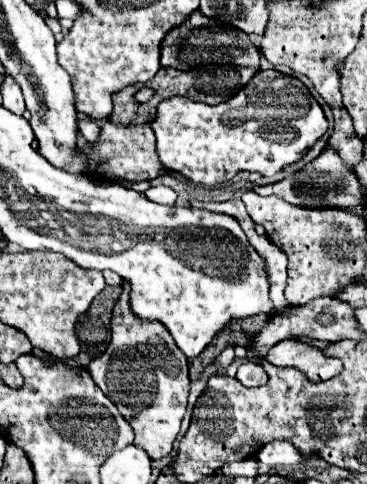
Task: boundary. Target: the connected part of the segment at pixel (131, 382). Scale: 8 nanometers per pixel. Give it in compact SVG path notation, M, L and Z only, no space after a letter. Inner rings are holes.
M122 284L122 294L112 310L112 340L100 358L88 364L88 372L96 386L116 402L124 418L134 428L134 442L142 446L152 460L160 460L172 452L172 444L180 432L180 422L188 402L188 358L176 346L168 328L158 320L136 318L130 310L130 286Z

